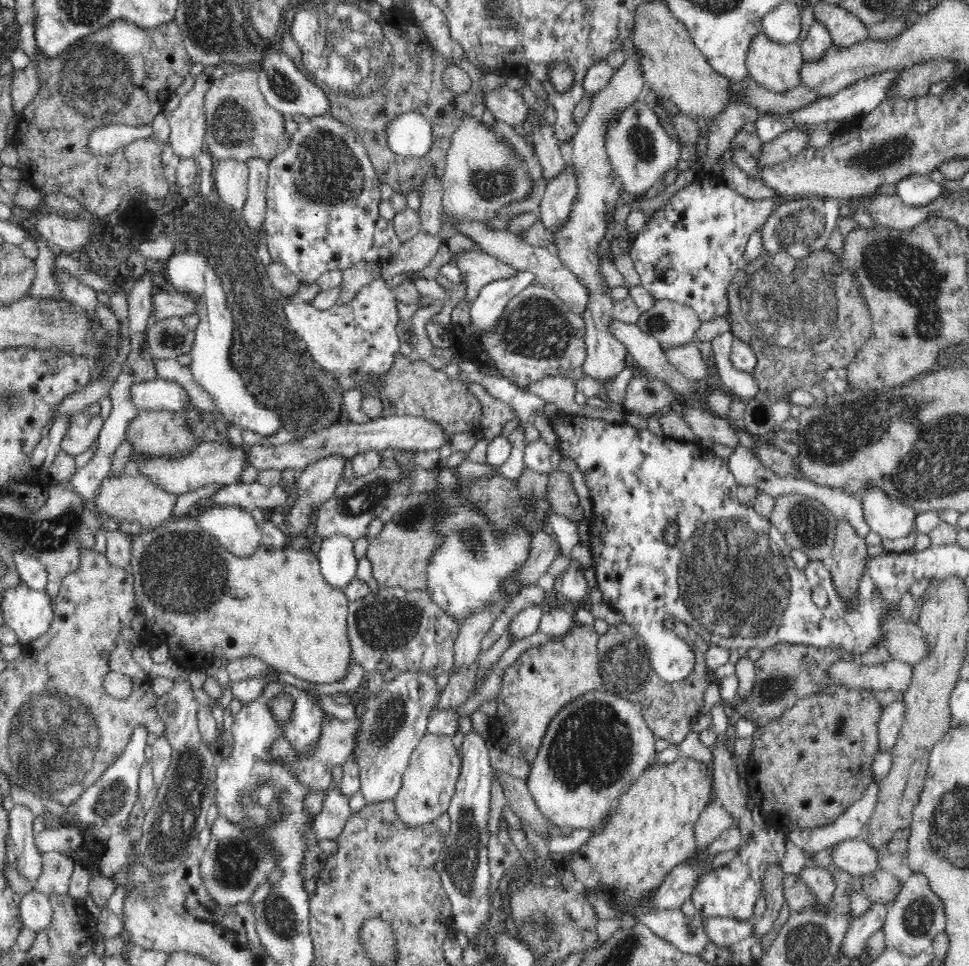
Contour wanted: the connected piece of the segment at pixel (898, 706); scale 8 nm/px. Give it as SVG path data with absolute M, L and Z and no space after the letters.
M896 699L882 710L878 720L878 748L882 751L890 751L896 744L900 729L904 720L904 701Z

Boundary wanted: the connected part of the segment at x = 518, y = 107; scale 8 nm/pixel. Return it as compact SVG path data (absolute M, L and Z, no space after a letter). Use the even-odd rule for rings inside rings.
M506 86L487 95L484 92L484 105L486 105L489 116L506 122L516 129L520 130L526 119L527 107L524 105L522 94L517 90L508 89Z

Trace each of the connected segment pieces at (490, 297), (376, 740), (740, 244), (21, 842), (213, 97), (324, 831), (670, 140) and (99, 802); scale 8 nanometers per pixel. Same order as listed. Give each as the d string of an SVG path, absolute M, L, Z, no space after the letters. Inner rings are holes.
M520 271L512 278L484 284L471 305L471 320L475 320L476 328L482 328L483 332L492 329L508 302L522 289L537 281L535 272Z
M401 674L394 682L388 684L380 694L368 698L366 710L362 712L362 732L356 732L356 748L354 756L358 760L359 781L362 782L362 794L365 804L378 804L382 800L393 800L402 784L402 775L408 768L410 755L415 750L418 740L426 734L429 718L432 716L432 707L441 697L440 690L434 682L436 678L430 675Z
M701 177L698 182L692 181L689 186L678 190L663 209L651 216L643 231L629 245L629 255L640 275L641 285L655 299L674 300L689 306L701 321L728 315L728 284L740 268L750 236L763 227L773 210L774 198L748 200L717 177Z
M15 804L9 812L9 836L17 854L16 864L20 877L32 882L42 874L42 857L35 845L32 830L34 815L28 807Z
M256 70L227 72L220 80L211 81L204 97L206 115L206 149L213 158L234 158L246 163L248 158L270 161L284 152L291 136L286 134L283 114L272 108L259 87Z
M330 788L323 800L322 809L317 814L315 823L315 836L318 839L334 840L344 830L344 822L350 816L349 797L341 793L338 788Z
M636 100L608 122L604 132L606 152L614 175L618 176L624 193L641 195L659 186L668 170L678 164L680 148L678 141L664 130L656 112L646 101Z
M143 724L136 726L132 732L124 752L102 773L100 780L96 780L96 784L85 789L78 800L66 807L63 815L59 817L61 826L99 829L112 827L114 824L118 826L128 820L138 797L138 778L140 778L140 768L145 762L144 750L151 738L150 732Z

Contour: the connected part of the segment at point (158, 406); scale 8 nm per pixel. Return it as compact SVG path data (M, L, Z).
M156 379L151 381L134 381L130 386L130 401L138 411L152 410L156 412L188 412L192 401L184 387L173 380Z

